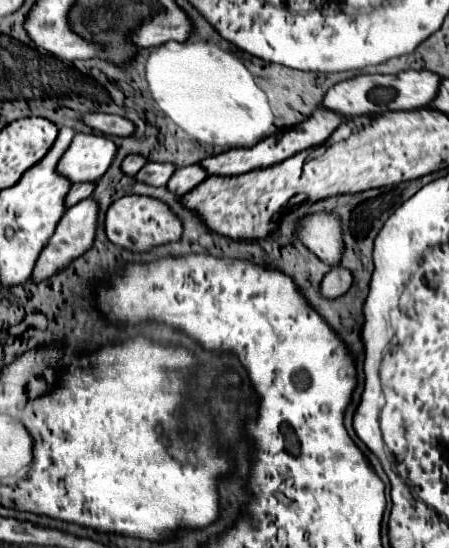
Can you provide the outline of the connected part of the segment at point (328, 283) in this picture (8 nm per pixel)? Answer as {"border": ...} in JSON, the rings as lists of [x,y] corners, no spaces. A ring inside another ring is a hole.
{"border":[[[332,268],[320,282],[320,294],[324,298],[338,298],[342,296],[352,284],[350,272],[346,268]]]}

